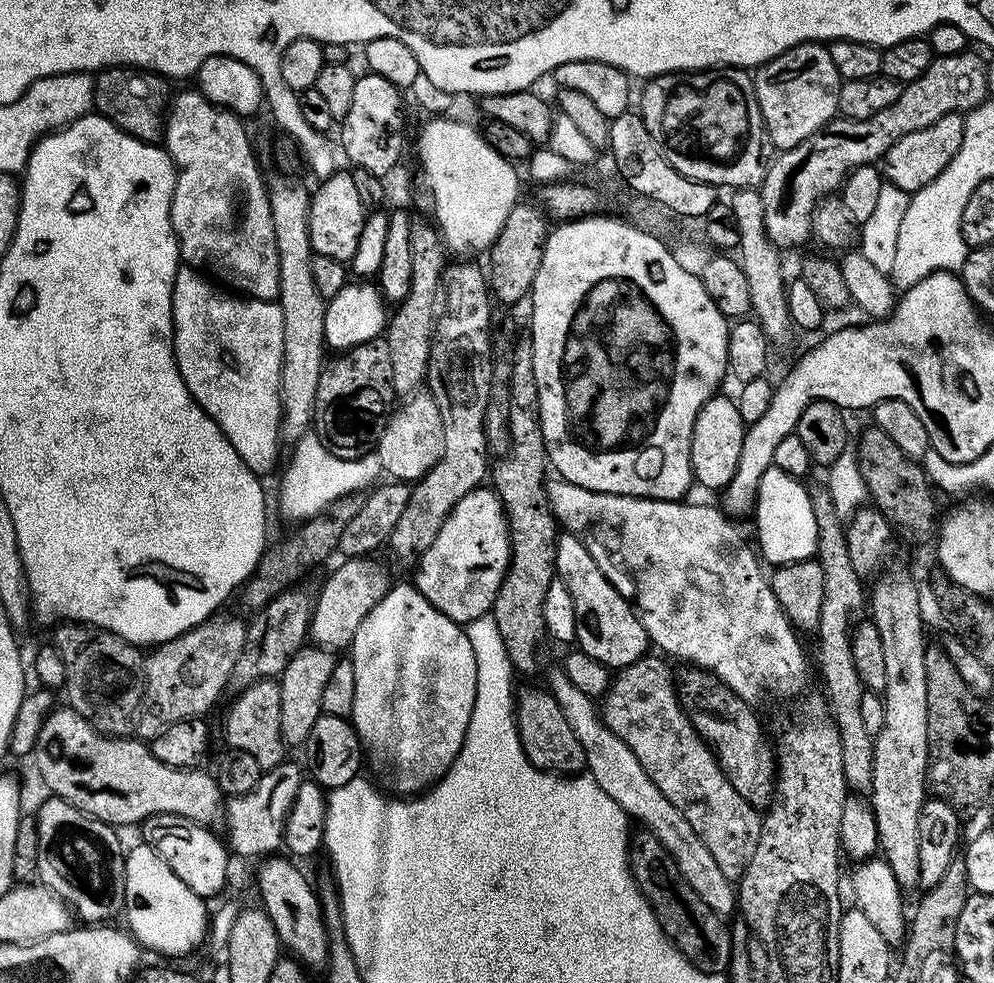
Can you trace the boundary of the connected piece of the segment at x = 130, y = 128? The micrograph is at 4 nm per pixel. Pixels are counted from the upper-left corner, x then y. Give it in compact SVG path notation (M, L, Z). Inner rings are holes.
M119 68L103 69L95 77L96 102L95 111L104 116L111 124L116 124L131 136L137 136L145 142L156 142L164 135L164 122L166 101L170 92L164 89L165 77L149 72L143 68Z

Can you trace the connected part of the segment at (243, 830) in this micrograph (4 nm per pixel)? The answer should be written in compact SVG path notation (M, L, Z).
M297 764L274 765L269 772L267 769L261 775L254 790L227 801L224 809L224 824L228 828L226 844L235 855L237 852L240 856L268 856L271 852L281 851L286 818L290 814L290 806L294 806L294 798L302 779L302 768Z

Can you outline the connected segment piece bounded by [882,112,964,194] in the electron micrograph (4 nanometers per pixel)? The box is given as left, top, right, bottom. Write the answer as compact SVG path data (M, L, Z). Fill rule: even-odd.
M951 112L938 122L930 122L930 126L922 126L922 130L914 130L914 134L906 134L906 138L898 138L890 150L886 150L882 161L882 175L889 184L898 186L906 193L917 192L922 186L934 182L946 166L950 166L950 158L958 154L958 146L962 146L962 130L964 116Z

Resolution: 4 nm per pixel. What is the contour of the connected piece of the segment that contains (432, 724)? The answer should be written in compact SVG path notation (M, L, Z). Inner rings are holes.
M415 583L396 584L381 600L379 597L373 603L370 614L366 614L362 626L358 626L358 634L354 634L350 645L350 659L354 662L354 710L350 719L352 725L356 727L360 747L364 749L367 767L369 764L376 771L375 779L392 794L419 794L431 788L448 773L454 758L458 758L462 750L462 742L466 738L466 730L470 726L470 714L474 710L478 670L476 669L476 655L474 650L470 650L470 638L467 631L450 618L446 618L446 614L430 606L430 602L426 602L426 598L422 598L422 594L416 589Z

